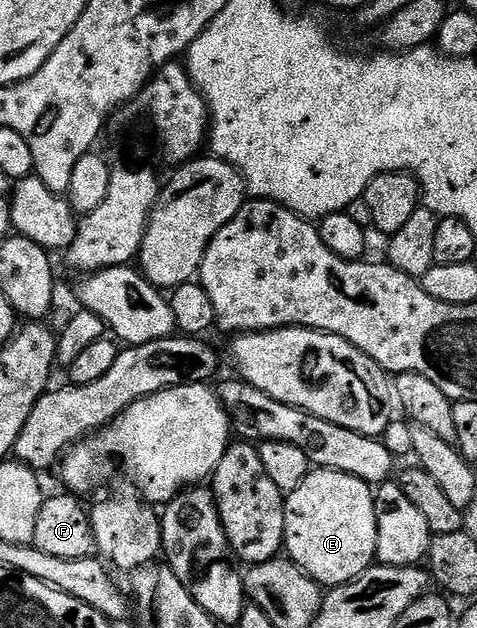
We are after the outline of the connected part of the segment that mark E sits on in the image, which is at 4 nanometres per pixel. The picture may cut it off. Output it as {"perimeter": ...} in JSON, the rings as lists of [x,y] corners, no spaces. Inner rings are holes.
{"perimeter":[[[314,468],[285,500],[285,553],[319,586],[343,586],[375,565],[376,508],[370,483],[344,472]]]}

